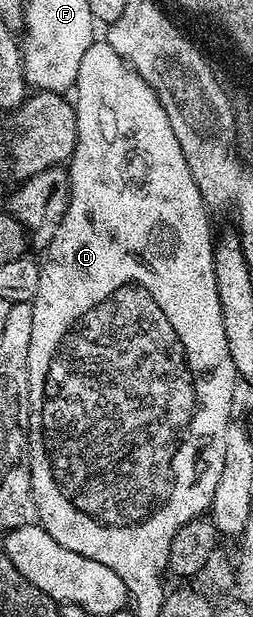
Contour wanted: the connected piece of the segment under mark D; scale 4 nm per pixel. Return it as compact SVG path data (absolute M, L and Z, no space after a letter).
M105 39L95 40L89 47L89 51L85 51L85 59L81 61L81 71L75 80L73 104L75 106L75 118L77 119L77 144L75 144L75 154L72 155L69 162L71 198L69 199L69 207L57 227L57 235L51 240L49 246L51 261L42 262L40 285L37 287L34 300L31 301L33 307L33 335L29 339L29 403L27 404L25 428L27 430L27 456L31 459L33 495L39 508L38 524L42 525L45 531L49 531L49 535L53 535L53 539L57 539L57 543L61 543L61 547L69 547L69 551L77 551L77 555L86 555L89 559L97 559L97 563L105 563L105 567L117 571L117 575L121 575L121 579L126 581L127 585L149 583L157 589L161 583L159 573L164 572L166 574L169 569L167 560L169 559L169 547L173 543L173 535L177 535L177 531L181 527L185 527L185 523L189 523L193 516L193 503L187 498L187 489L191 489L191 493L199 493L199 497L203 497L203 493L207 493L207 489L203 489L203 485L199 485L199 481L221 479L221 467L225 467L225 435L227 434L227 426L232 424L233 421L231 404L235 401L237 374L233 367L233 355L229 355L229 339L225 337L221 299L217 293L216 242L213 237L211 241L211 221L207 218L209 216L207 204L203 202L203 196L195 182L193 171L183 154L181 143L177 141L177 135L173 133L173 127L169 123L169 115L165 115L165 107L159 101L159 96L152 91L151 84L141 77L138 71L132 69L127 64L127 60L119 55Z

